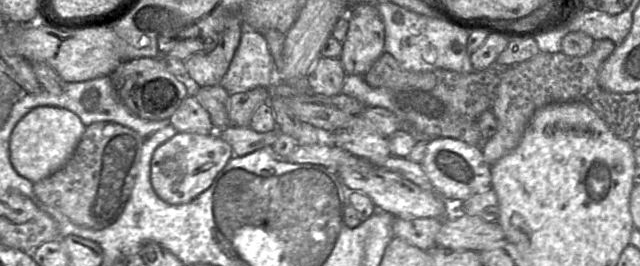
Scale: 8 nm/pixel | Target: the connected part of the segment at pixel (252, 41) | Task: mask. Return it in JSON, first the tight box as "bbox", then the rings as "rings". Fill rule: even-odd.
{"bbox":[221,28,277,94],"rings":[[[244,28],[221,86],[235,94],[256,87],[270,88],[274,83],[277,69],[266,39],[261,32]]]}

